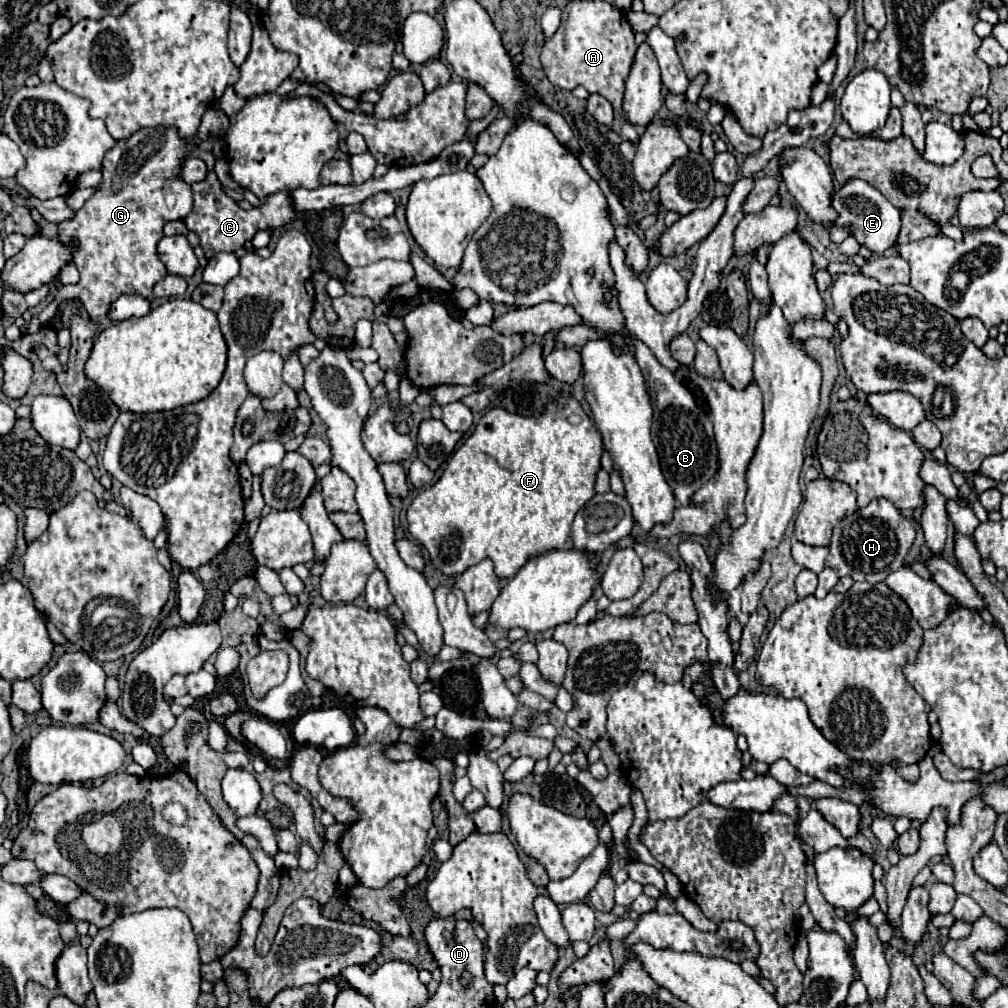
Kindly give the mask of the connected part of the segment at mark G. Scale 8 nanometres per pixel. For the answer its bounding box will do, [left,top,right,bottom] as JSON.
[23,102,229,334]

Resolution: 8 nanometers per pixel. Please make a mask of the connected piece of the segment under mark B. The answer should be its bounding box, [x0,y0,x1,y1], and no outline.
[633,338,719,506]

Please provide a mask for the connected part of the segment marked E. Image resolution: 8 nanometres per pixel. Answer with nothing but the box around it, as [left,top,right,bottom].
[831,180,901,252]

